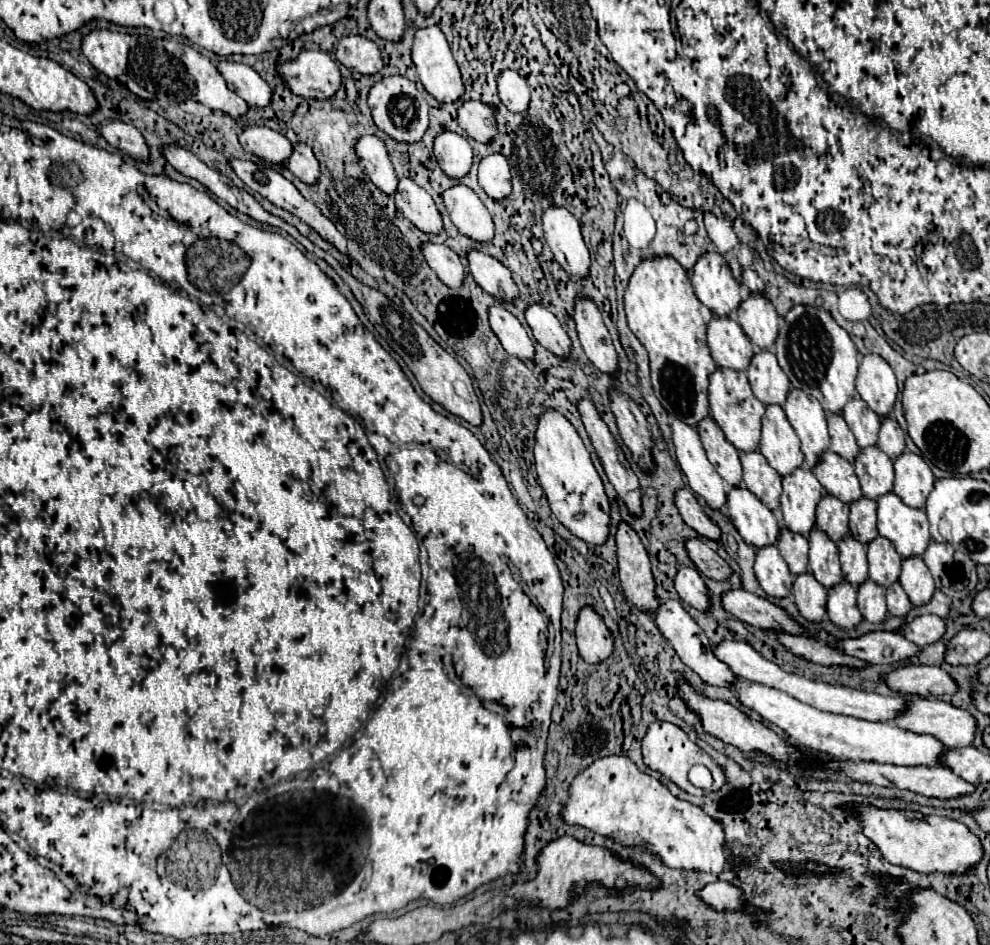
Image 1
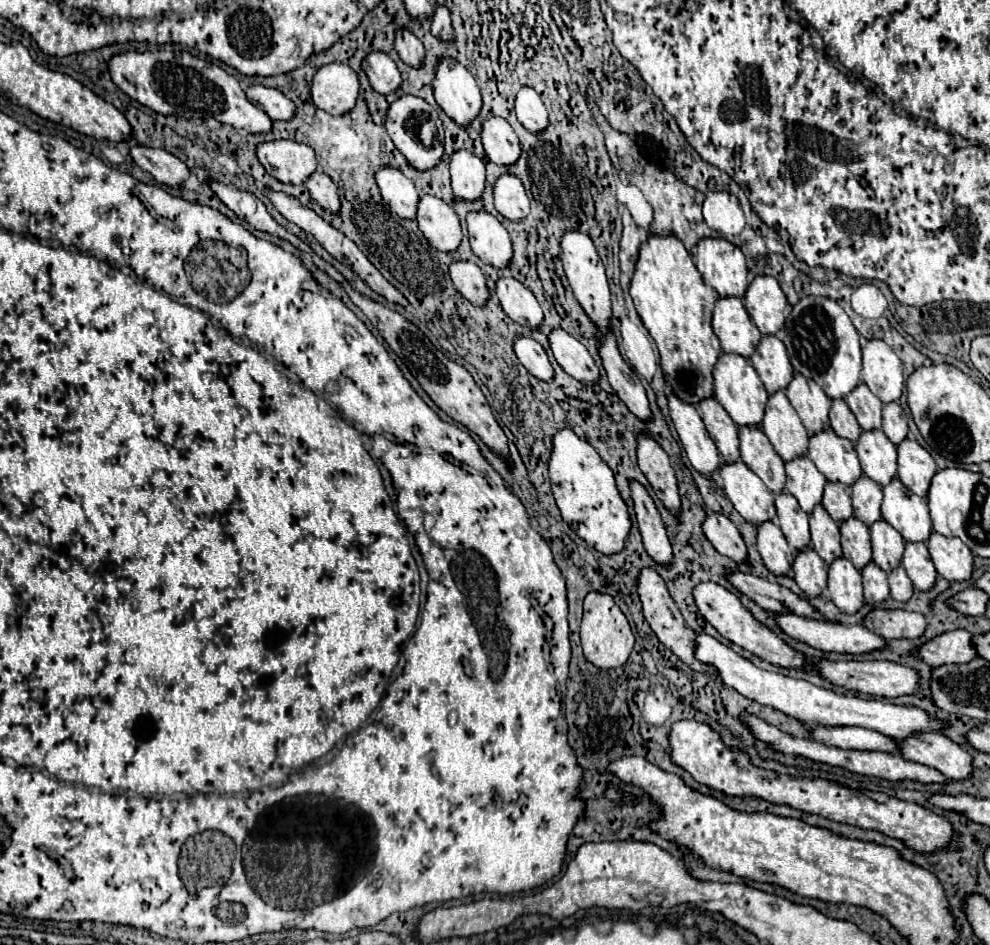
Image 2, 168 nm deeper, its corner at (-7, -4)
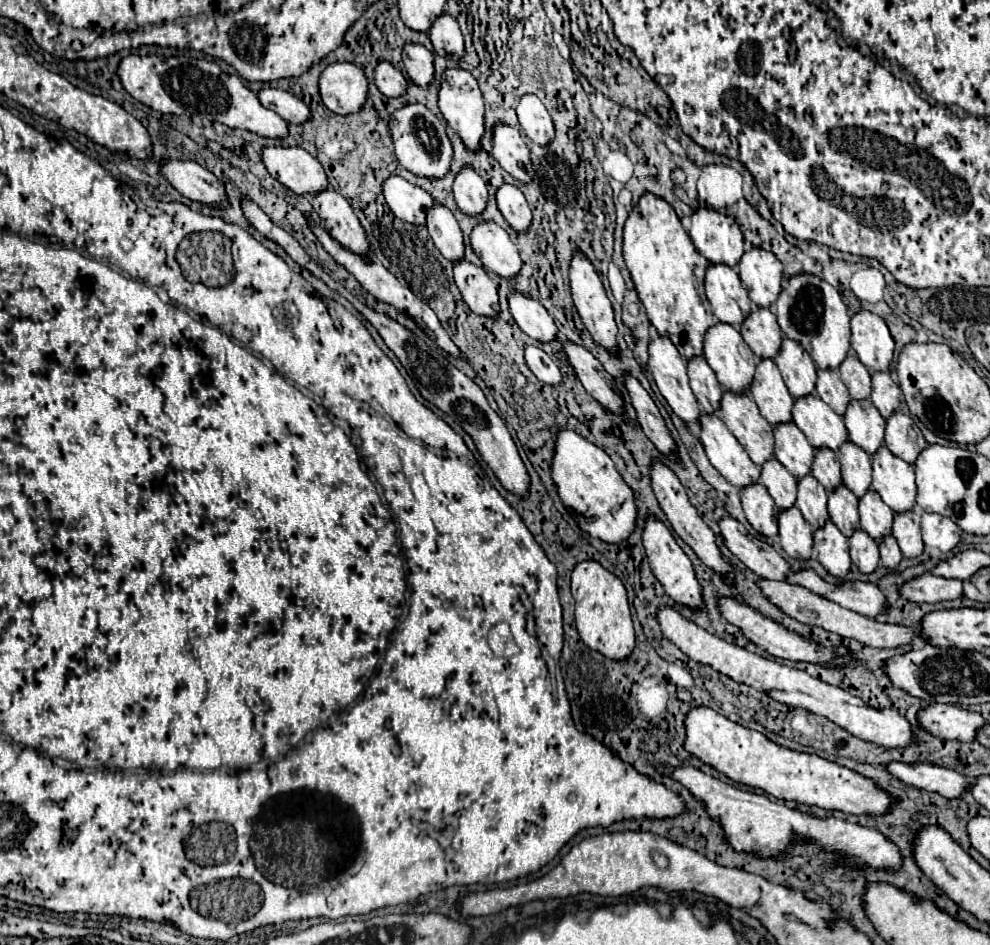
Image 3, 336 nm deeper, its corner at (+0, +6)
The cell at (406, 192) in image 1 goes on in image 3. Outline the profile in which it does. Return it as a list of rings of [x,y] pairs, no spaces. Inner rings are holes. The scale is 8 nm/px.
[[[434,204],[428,210],[428,224],[426,224],[436,248],[442,252],[442,256],[450,262],[464,260],[464,240],[462,230],[454,218],[454,214],[442,206]]]

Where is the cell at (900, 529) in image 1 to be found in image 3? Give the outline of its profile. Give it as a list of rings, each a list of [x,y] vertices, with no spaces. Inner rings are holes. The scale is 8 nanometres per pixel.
[[[880,446],[872,456],[872,488],[894,510],[912,510],[916,504],[914,468]]]

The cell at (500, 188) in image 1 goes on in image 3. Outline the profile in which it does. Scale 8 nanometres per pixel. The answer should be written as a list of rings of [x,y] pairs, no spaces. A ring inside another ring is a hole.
[[[504,184],[496,192],[496,200],[498,200],[498,208],[500,208],[502,216],[506,218],[506,222],[510,224],[510,228],[520,234],[526,234],[532,224],[532,210],[530,210],[524,194],[516,186]]]

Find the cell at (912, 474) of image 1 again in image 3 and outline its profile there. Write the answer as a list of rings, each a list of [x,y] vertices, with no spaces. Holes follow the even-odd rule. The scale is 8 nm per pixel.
[[[900,410],[886,418],[884,444],[888,446],[888,450],[892,450],[892,454],[904,458],[908,464],[914,464],[920,450],[928,446],[922,436],[922,430],[914,424],[914,420],[908,414]]]

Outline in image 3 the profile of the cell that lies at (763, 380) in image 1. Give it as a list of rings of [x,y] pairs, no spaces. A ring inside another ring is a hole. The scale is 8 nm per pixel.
[[[754,308],[740,324],[740,334],[758,358],[776,358],[782,344],[782,330],[770,308]]]

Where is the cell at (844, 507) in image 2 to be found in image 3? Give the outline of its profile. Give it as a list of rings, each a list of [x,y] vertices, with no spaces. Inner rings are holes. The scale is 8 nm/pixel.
[[[818,448],[814,454],[810,474],[826,488],[826,492],[832,492],[842,482],[840,462],[836,458],[836,452],[832,452],[830,448]]]

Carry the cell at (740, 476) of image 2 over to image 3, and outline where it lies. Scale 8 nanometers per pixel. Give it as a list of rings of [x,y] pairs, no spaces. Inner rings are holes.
[[[700,414],[700,442],[712,466],[734,486],[744,488],[758,482],[760,470],[750,460],[728,426],[716,414]]]

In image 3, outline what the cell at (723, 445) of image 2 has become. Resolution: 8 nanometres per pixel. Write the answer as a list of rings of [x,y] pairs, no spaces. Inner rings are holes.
[[[692,356],[688,360],[688,376],[690,376],[690,388],[700,402],[702,412],[710,414],[720,408],[722,398],[722,386],[716,380],[714,370],[708,366],[704,356]]]

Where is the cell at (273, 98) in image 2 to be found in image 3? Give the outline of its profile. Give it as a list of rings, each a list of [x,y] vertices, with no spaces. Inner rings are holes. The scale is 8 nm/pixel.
[[[266,88],[258,92],[258,98],[264,106],[268,106],[270,110],[274,110],[278,116],[282,116],[288,124],[304,124],[312,118],[308,106],[304,102],[300,102],[294,94],[284,92],[284,90],[274,90],[274,88]]]

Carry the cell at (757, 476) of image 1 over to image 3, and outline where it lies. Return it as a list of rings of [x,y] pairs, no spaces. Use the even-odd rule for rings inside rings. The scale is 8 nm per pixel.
[[[724,392],[718,416],[736,436],[736,440],[746,448],[756,466],[762,466],[768,458],[774,456],[772,424],[760,414],[756,402],[748,392]]]

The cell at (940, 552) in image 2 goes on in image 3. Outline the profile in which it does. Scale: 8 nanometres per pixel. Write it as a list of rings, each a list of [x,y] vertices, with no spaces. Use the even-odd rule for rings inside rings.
[[[924,512],[922,514],[922,538],[926,546],[934,546],[940,552],[950,552],[960,542],[960,528],[946,516]]]

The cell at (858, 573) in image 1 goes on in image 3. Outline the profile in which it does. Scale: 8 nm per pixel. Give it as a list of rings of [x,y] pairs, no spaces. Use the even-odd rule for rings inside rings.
[[[836,486],[832,494],[828,494],[828,514],[830,520],[840,528],[844,536],[850,536],[858,526],[858,498],[844,486]]]

